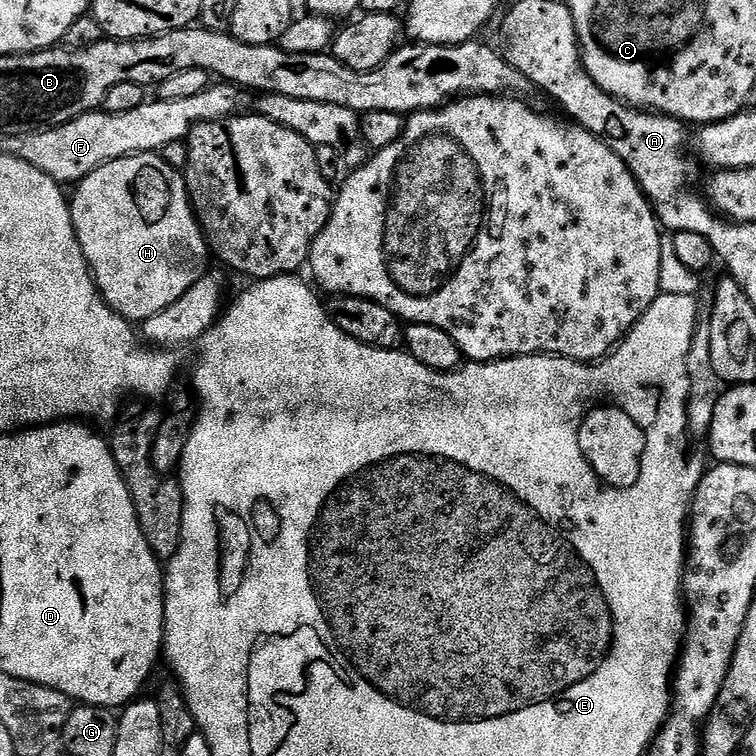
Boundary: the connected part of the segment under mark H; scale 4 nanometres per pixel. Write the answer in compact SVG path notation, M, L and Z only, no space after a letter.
M142 152L139 156L106 162L75 185L73 192L76 193L70 196L72 221L82 254L102 298L119 316L133 322L154 318L154 314L162 314L166 306L178 302L204 276L209 267L210 249L192 211L188 186L183 175L171 168L160 154Z

